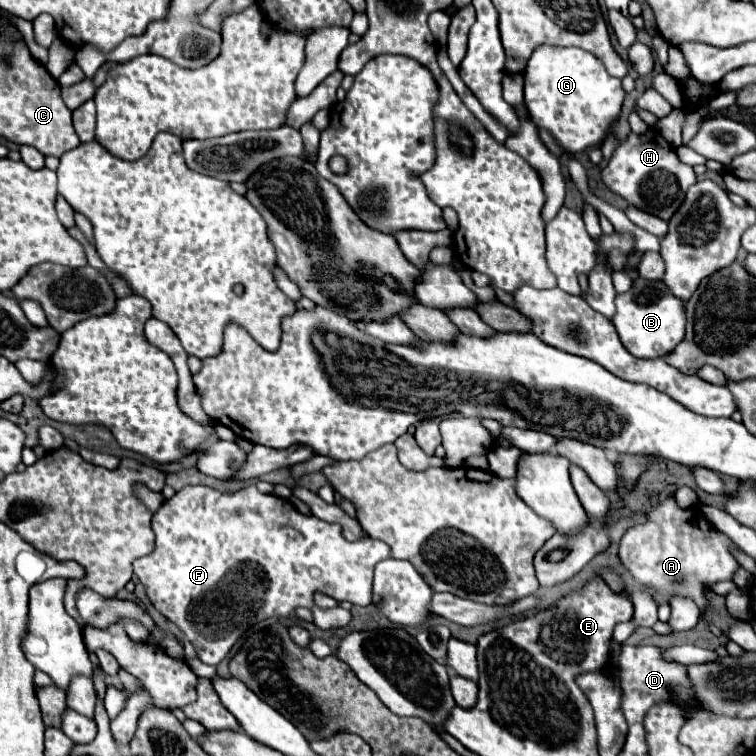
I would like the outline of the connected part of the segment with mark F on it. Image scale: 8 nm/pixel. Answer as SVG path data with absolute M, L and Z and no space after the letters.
M187 485L181 491L177 491L171 499L163 501L159 511L151 519L151 527L153 527L153 533L155 533L155 549L147 557L141 557L141 559L133 561L133 573L145 585L145 591L147 591L151 603L155 605L155 609L159 613L163 613L169 621L173 621L183 631L183 635L193 643L195 651L199 653L199 659L203 663L207 663L207 665L217 665L221 659L225 659L227 653L231 651L231 647L255 623L259 623L263 619L269 619L269 617L293 619L295 611L299 607L313 609L315 607L315 603L313 603L313 595L315 593L325 593L325 595L329 595L329 597L333 597L337 601L349 601L349 603L355 603L355 605L369 605L371 603L373 567L379 561L391 557L391 551L389 551L389 547L385 543L381 543L377 539L371 539L371 537L363 537L363 539L351 543L351 541L347 541L341 535L341 527L333 527L333 523L325 523L325 521L317 519L315 515L307 517L307 515L299 513L291 501L275 497L275 495L265 495L255 485L247 485L247 487L239 489L239 491L227 491L227 493L221 493L221 491L217 491L213 487L207 487L207 485Z

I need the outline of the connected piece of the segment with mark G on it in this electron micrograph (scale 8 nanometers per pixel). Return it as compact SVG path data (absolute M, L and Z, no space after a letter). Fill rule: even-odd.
M535 47L523 71L525 105L531 121L549 131L563 153L575 155L603 143L607 129L619 117L625 91L621 79L607 73L601 59L577 47Z

